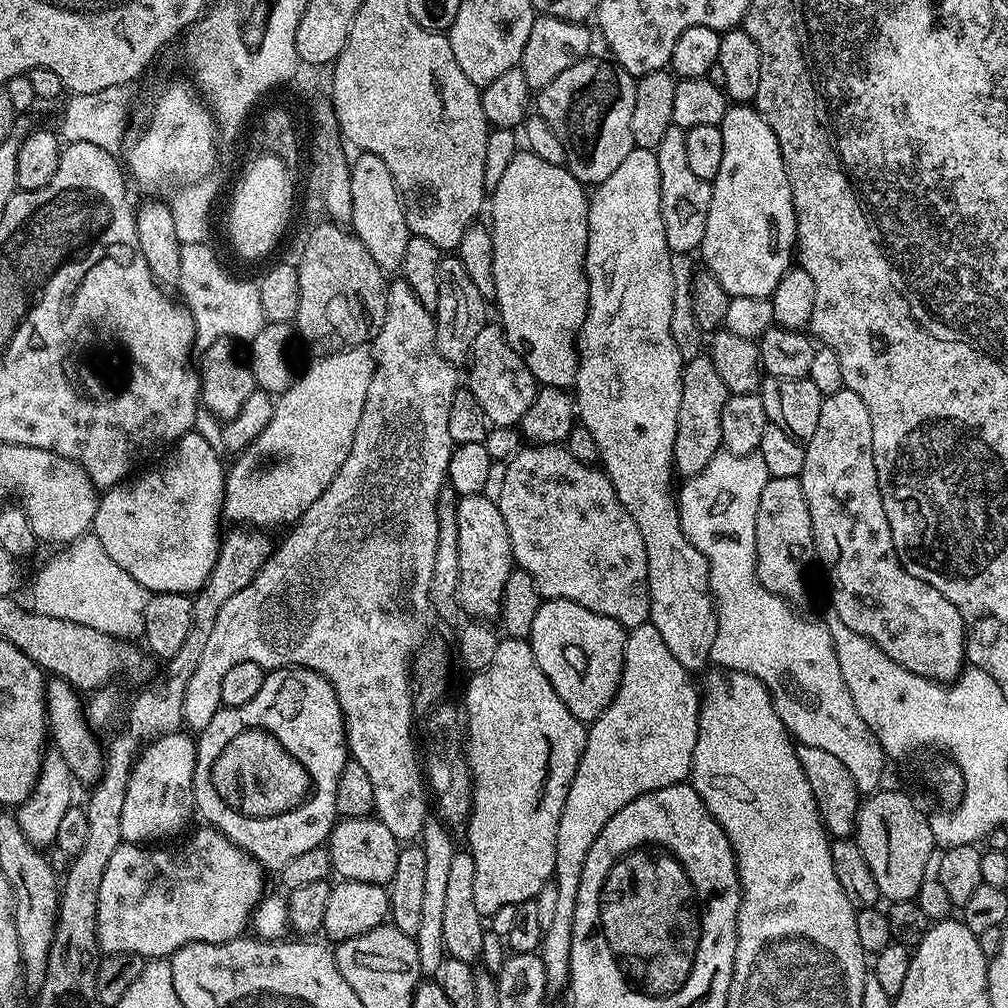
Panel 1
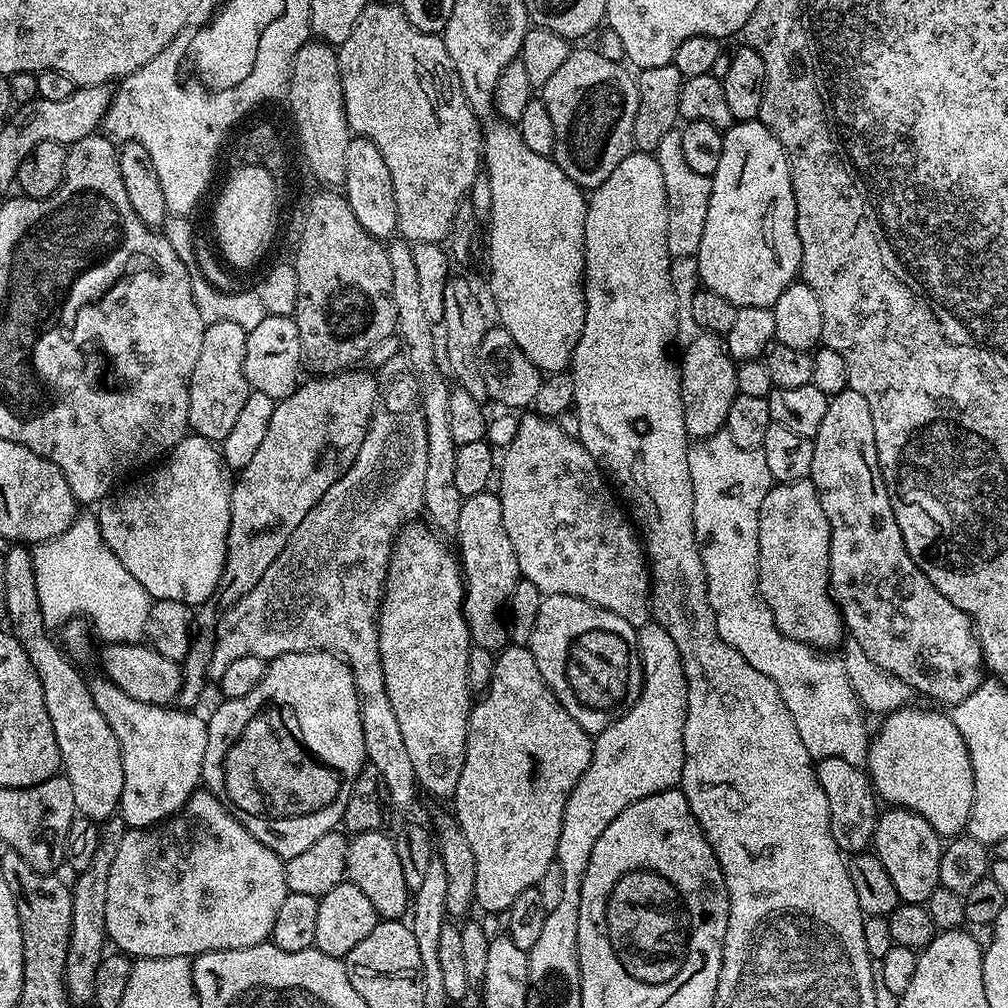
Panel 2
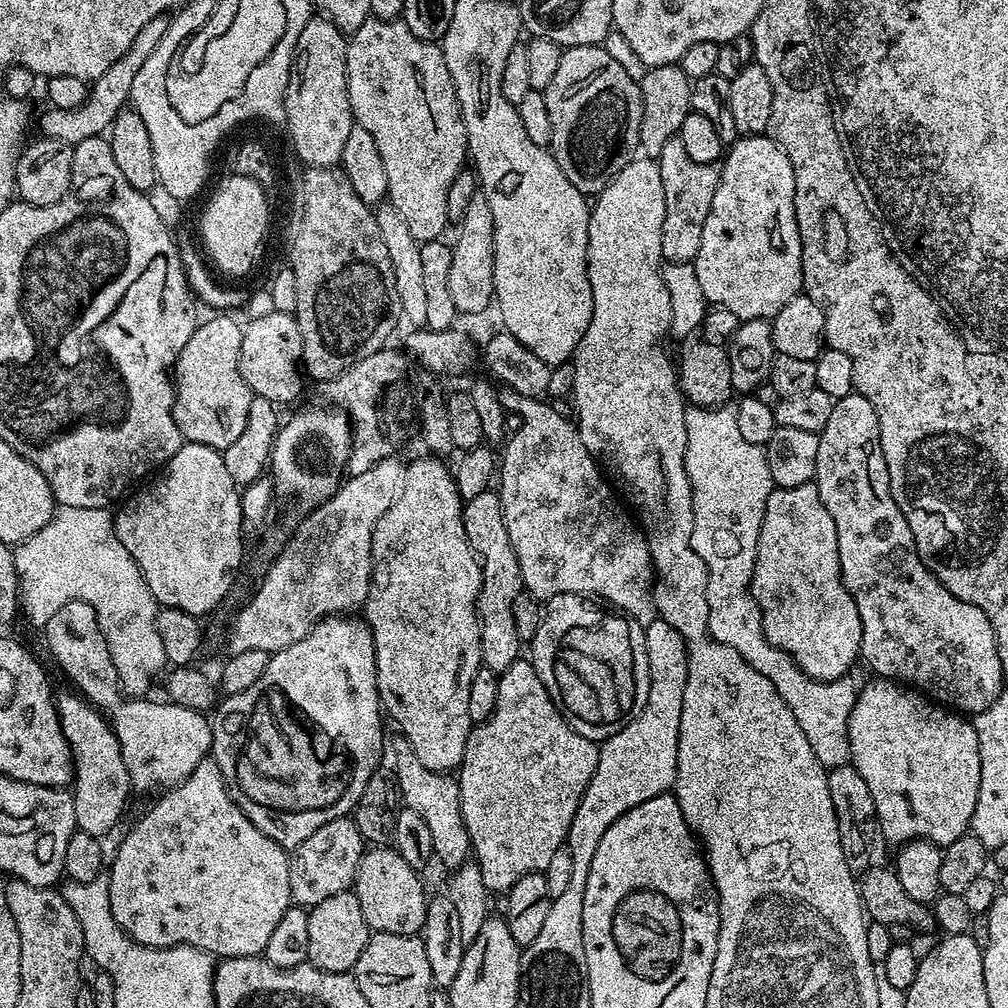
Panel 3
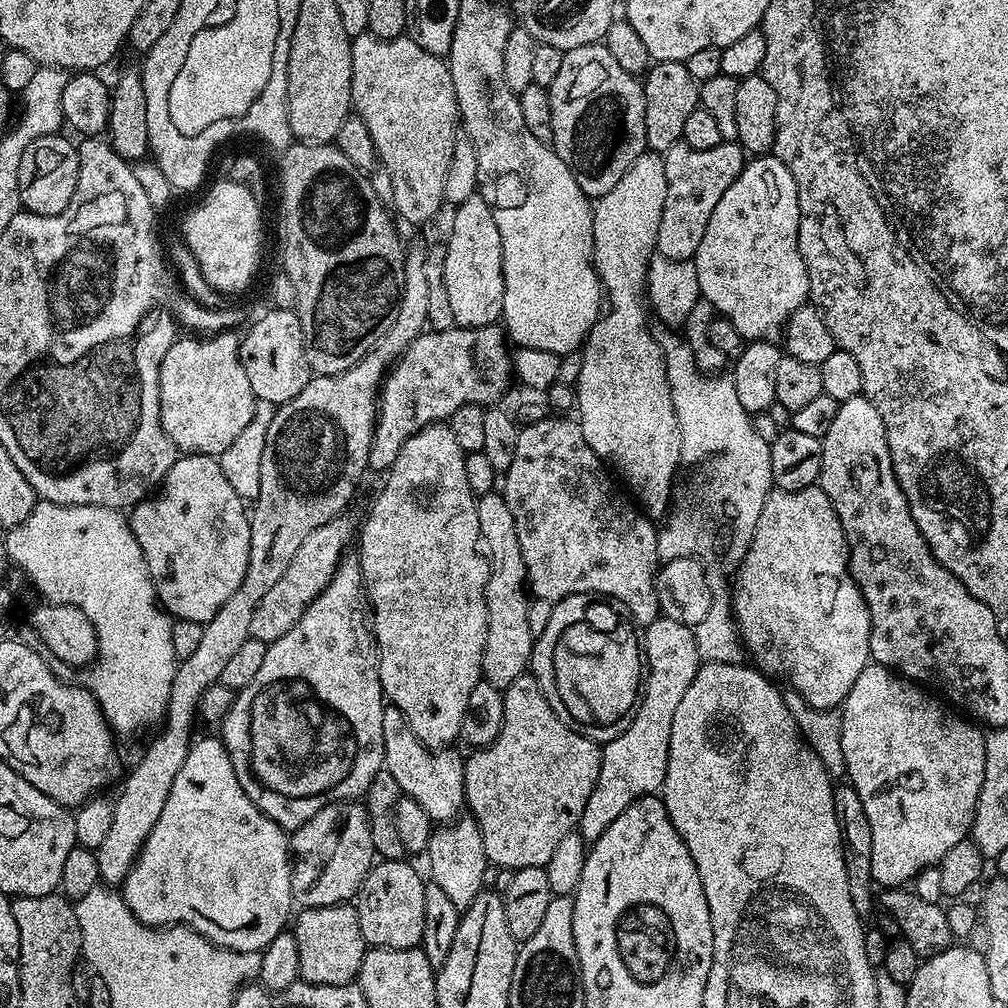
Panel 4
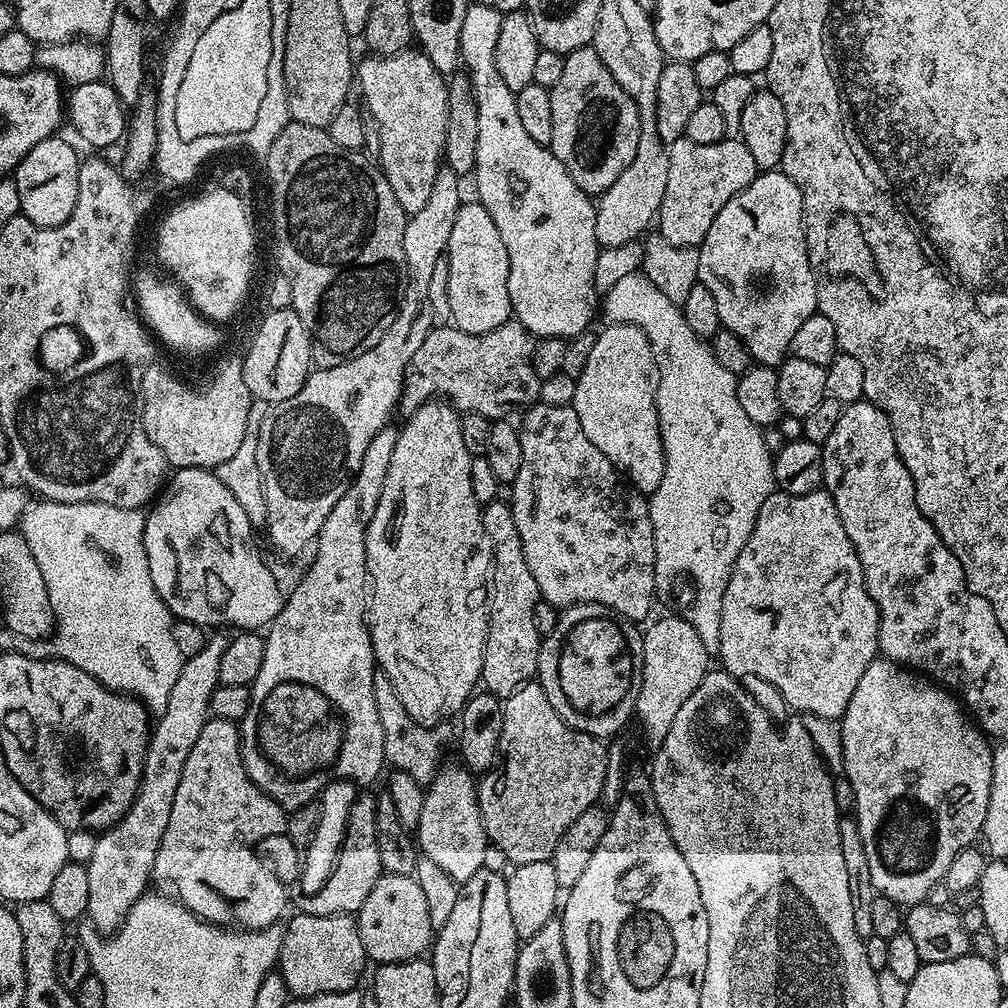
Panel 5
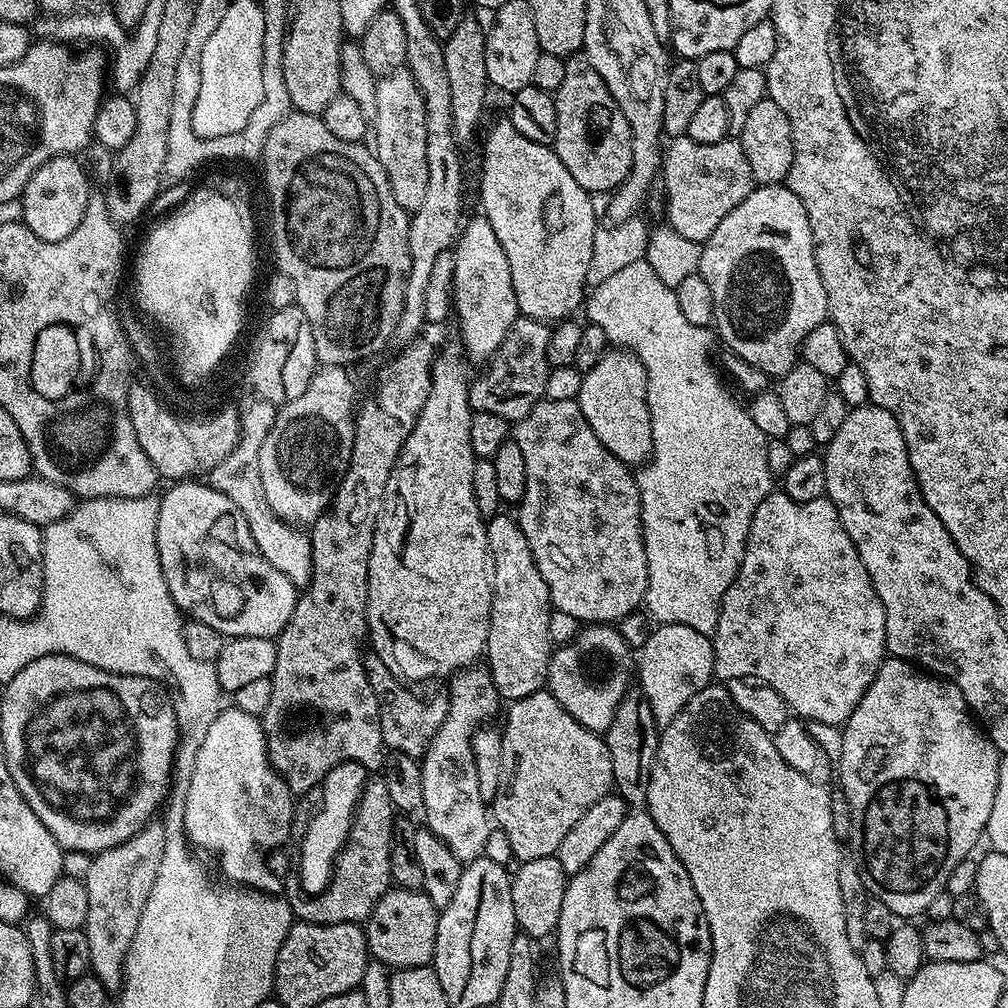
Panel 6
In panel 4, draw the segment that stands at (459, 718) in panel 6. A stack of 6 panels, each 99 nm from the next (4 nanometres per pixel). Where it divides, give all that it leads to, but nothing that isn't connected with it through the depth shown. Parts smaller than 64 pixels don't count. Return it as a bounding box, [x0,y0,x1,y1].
[426,818,490,914]

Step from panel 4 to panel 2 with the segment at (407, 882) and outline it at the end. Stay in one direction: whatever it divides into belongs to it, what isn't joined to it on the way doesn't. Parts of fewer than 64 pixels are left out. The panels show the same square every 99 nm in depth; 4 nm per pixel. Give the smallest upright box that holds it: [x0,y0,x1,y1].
[346,831,410,920]

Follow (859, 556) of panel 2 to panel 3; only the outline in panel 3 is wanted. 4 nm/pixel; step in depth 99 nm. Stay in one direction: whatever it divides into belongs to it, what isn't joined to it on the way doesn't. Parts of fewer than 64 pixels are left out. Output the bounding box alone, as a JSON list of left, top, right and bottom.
[814,394,1006,714]

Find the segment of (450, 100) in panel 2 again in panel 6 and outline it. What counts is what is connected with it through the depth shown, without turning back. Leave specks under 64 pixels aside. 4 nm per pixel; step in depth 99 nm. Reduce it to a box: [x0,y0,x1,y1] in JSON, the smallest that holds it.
[374,70,428,214]

